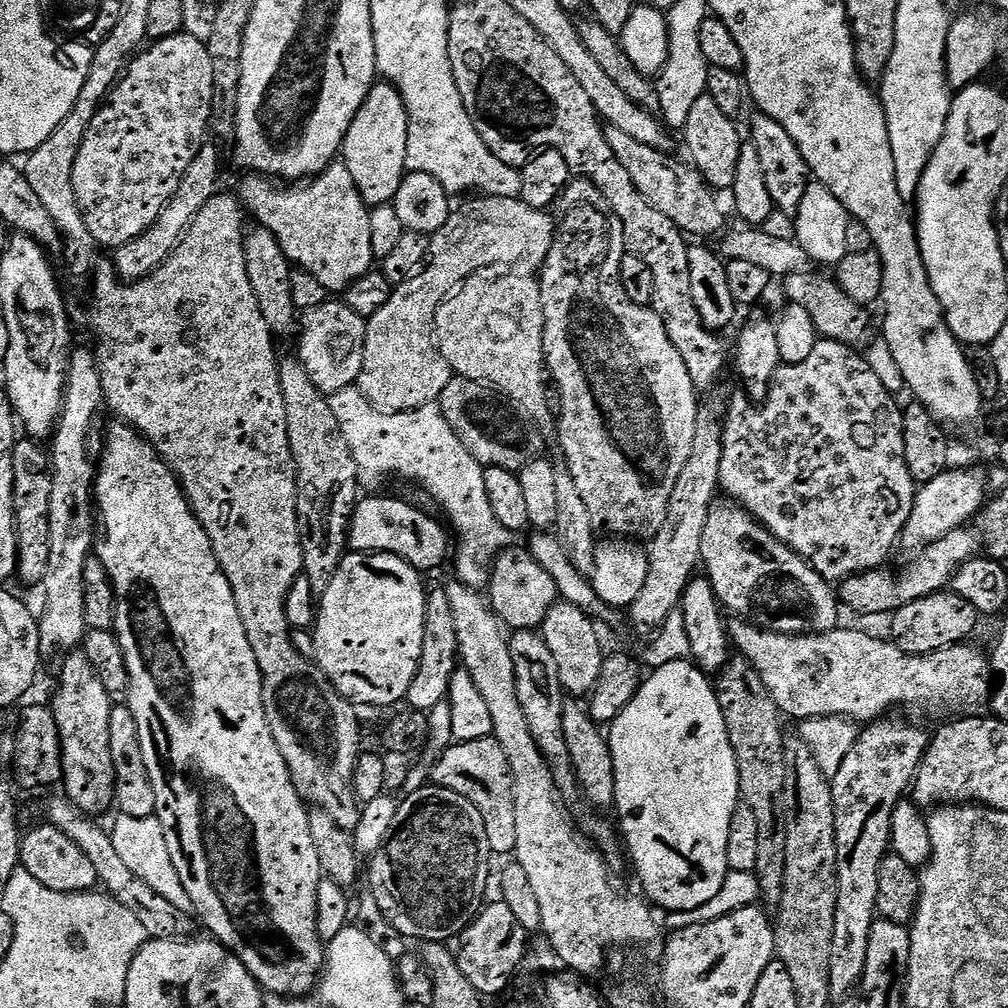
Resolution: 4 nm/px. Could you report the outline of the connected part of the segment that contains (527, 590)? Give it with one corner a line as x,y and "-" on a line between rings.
513,546
496,557
496,563
490,569
486,596
501,625
517,632
539,629
546,614
558,603
554,578
538,566
531,551
524,549
523,552
519,546

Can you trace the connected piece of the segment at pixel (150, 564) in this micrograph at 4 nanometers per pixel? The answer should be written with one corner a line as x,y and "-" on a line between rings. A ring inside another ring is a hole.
112,422
112,425
109,426
108,437
104,440
104,453
101,454
100,460
98,456
98,467
95,469
94,479
94,516
98,521
98,535
94,540
94,555
102,562
102,566
106,566
106,574
111,578
112,585
114,586
114,594
116,595
116,623
114,625
114,631
118,642
122,646
122,654
126,658
126,670
130,674
130,694
128,695
128,703
126,706
130,710
130,714
134,714
134,723
138,725
138,742
142,742
142,758
146,758
146,770
150,770
150,782
154,782
154,798
156,799
155,817
161,822
166,847
170,852
171,861
174,862
175,869
178,870
178,876
182,880
182,886
186,888
186,892
190,896
190,901
193,903
195,908
194,912
198,917
199,923
203,927
205,924
213,932
209,933
219,943
223,944
233,956
241,960
246,966
248,973
256,979
257,984
260,985
265,993
274,996
306,996
316,987
318,977
321,975
326,959
326,944
325,941
320,939
320,935
318,934
318,918
316,917
316,895
318,894
318,886
322,879
322,873
320,863
318,862
318,854
314,850
314,841
310,838
309,809
306,807
305,801
301,800
300,795
296,793
296,787
290,778
290,770
286,766
286,758
282,758
282,750
278,750
278,746
270,734
270,726
266,718
266,710
264,709
262,674
258,666
258,658
254,658
254,650
250,650
250,638
246,638
246,626
242,626
242,614
238,614
238,602
234,602
234,590
230,590
230,582
226,578
226,574
214,554
214,546
210,542
210,538
206,534
202,522
198,522
198,518
192,513
192,508
188,505
188,497
184,495
184,489
180,483
180,479
173,474
172,467
152,449
152,445
135,428
123,422

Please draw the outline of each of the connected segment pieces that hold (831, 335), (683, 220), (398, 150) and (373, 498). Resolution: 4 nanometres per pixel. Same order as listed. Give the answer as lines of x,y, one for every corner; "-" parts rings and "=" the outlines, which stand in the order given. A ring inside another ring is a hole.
815,271
795,272
783,277
785,301
788,304
802,306
802,310
810,314
817,333
823,339
836,340
839,344
846,344
849,348
855,349
859,349
860,344
867,345
873,339
872,320
868,317
869,309
863,304
854,302
845,292
842,292
835,279
827,280
=
604,124
604,137
606,142
610,142
613,161
621,164
626,174
630,174
630,182
634,182
638,194
642,194
642,198
646,198
654,210
666,214
666,218
670,218
670,222
674,222
674,226
678,226
681,232
689,237
696,236
692,238
708,238
704,236
725,231
724,212
716,201
717,193
708,187
695,167
667,156
667,151
651,148
630,138
626,130
618,130
618,126
613,124
=
387,82
372,85
362,110
350,122
350,130
344,139
342,162
354,174
356,188
365,204
391,204
398,194
398,186
406,175
404,159
408,141
408,115
406,106
395,86
=
368,494
363,497
357,503
356,509
354,510
354,514
352,515
352,521
350,522
350,526
348,527
348,547
351,549
351,551
354,552
385,552
386,554
390,554
391,556
397,556
398,558
402,558
406,561
407,564
410,565
411,568
416,569
417,572
421,574
427,574
427,572
432,572
435,570
435,568
440,568
444,564
444,559
449,559
450,556
450,548
448,552
448,536
450,540
450,534
449,531
445,528
445,525
441,523
439,524
438,521
435,520
434,517
431,516
428,512
423,512
420,508
415,508
412,504
407,504
404,500
399,500
396,496
380,496
384,494

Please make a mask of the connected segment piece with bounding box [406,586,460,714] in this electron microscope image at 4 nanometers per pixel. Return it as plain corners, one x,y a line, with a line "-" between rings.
429,587
426,592
422,658
418,662
414,682
410,682
410,690
406,697
407,707
414,712
429,714
434,710
434,706
438,705
438,702
447,700
451,678
454,677
459,664
458,630
454,627
454,614
450,611
450,598
448,597
447,587

